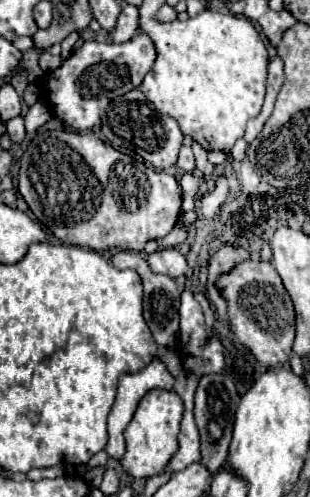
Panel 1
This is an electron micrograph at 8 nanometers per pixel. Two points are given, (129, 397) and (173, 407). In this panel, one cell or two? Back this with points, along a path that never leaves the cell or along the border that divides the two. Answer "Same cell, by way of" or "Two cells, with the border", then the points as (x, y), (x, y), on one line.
Two cells, with the border (120, 463), (126, 452), (124, 431), (133, 419), (141, 398), (147, 392), (154, 389), (174, 390)

